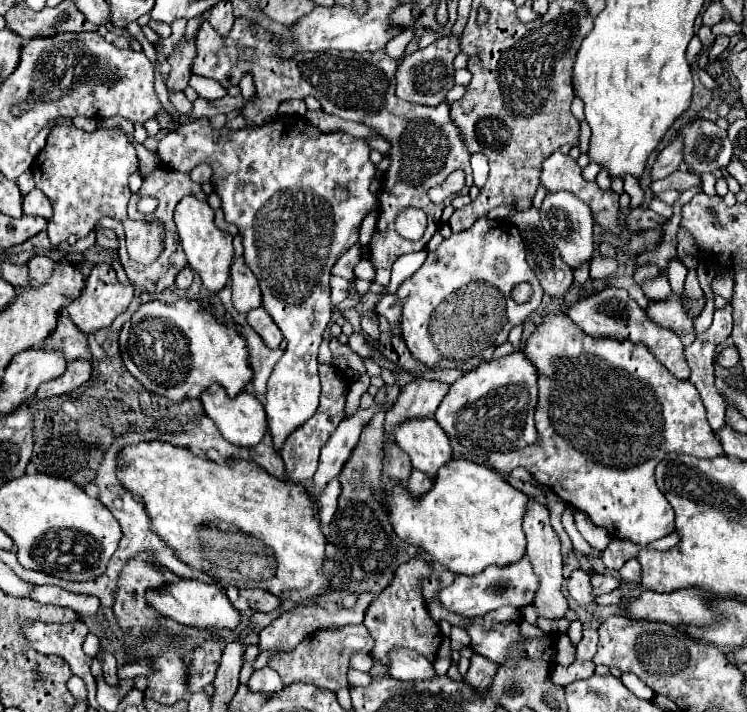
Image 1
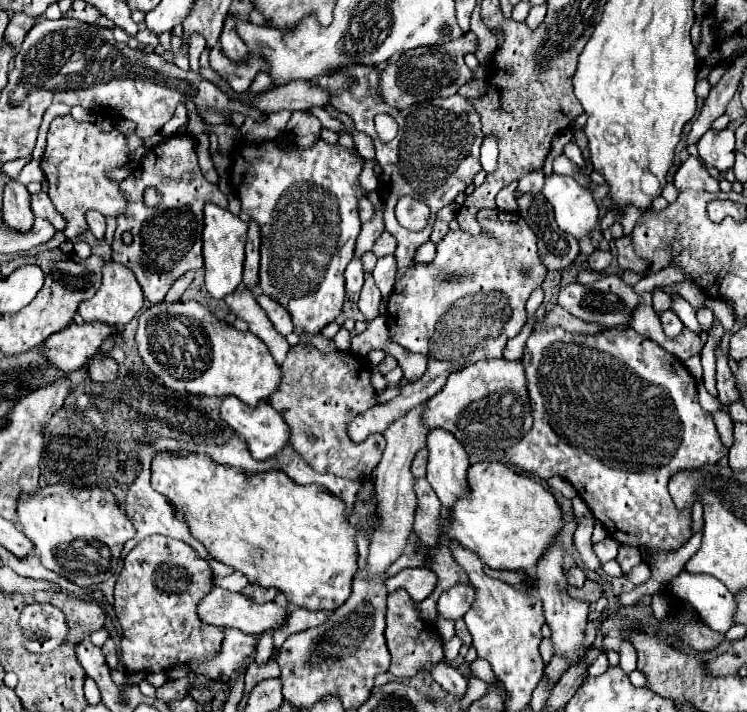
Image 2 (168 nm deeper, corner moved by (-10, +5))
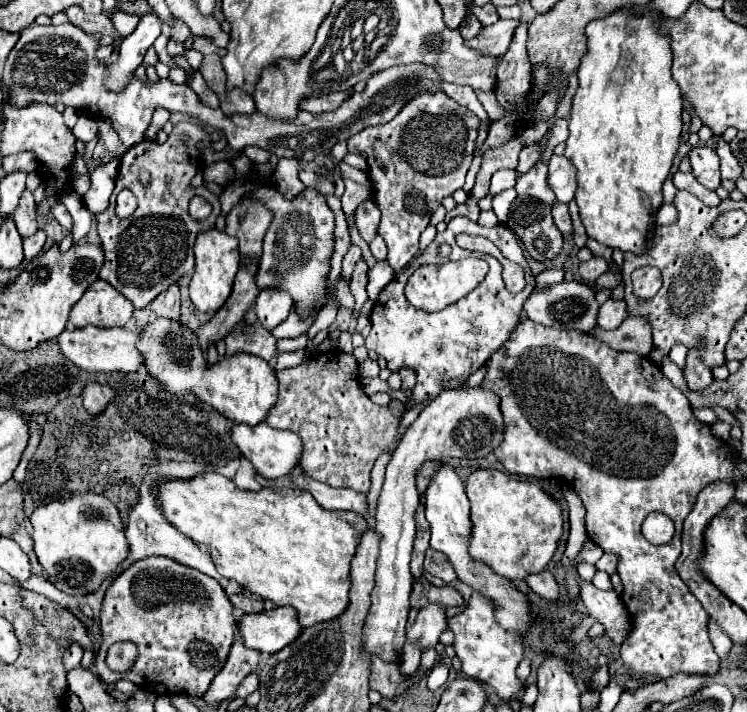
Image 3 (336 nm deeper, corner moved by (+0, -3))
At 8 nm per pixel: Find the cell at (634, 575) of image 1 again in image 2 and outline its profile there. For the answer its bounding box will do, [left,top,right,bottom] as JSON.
[616,546,642,574]

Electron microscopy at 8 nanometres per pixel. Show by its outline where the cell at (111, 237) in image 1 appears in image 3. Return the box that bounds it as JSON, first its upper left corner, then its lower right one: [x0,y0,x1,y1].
[50,204,72,230]

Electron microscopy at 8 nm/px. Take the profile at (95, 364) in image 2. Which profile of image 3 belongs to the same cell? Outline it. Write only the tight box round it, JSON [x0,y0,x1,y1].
[84,384,114,418]

